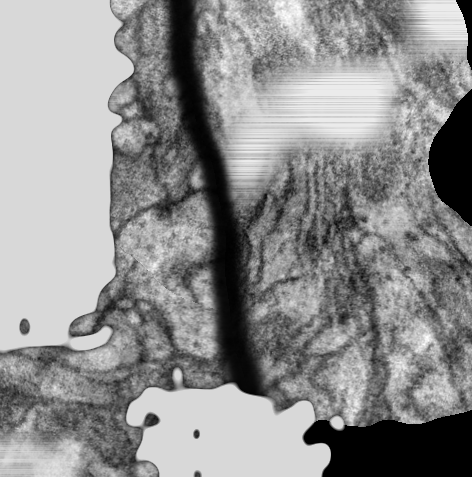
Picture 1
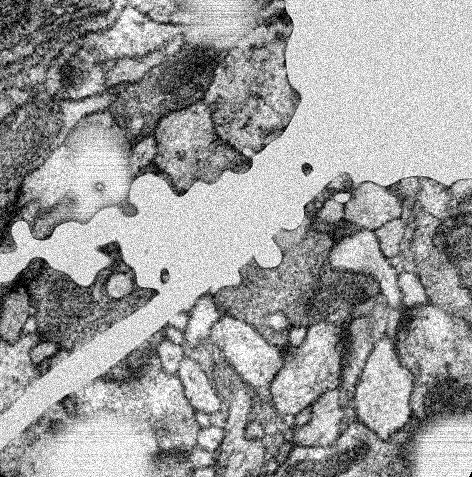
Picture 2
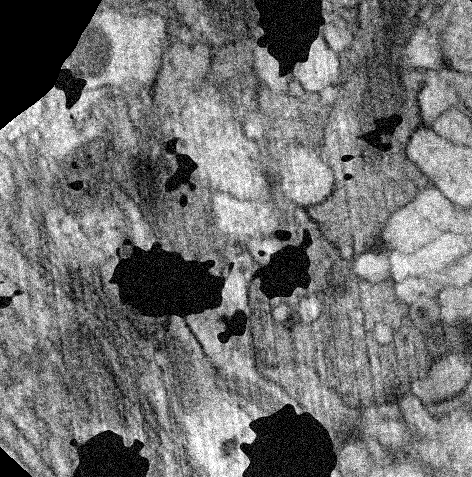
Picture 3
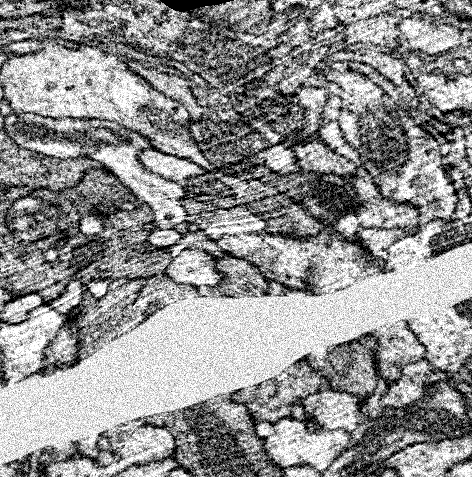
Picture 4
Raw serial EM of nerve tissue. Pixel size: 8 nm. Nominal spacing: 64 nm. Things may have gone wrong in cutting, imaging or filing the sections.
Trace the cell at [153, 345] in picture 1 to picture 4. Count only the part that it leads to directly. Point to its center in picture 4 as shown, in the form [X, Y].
[330, 410]

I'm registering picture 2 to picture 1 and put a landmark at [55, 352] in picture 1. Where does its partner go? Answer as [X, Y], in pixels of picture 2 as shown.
[395, 242]

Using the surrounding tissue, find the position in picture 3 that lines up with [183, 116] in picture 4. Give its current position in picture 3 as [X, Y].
[159, 357]

